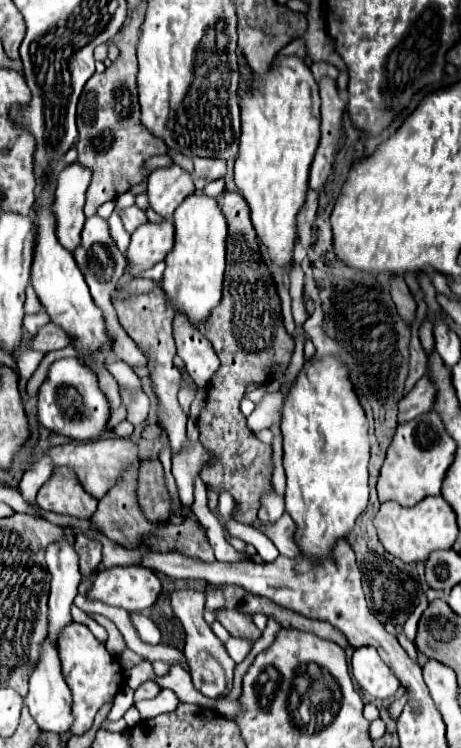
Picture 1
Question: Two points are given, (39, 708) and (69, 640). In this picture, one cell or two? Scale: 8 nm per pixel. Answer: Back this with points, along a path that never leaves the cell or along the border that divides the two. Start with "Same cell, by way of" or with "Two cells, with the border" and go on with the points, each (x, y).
Two cells, with the border (56, 644), (57, 651), (59, 652), (62, 674), (64, 675), (66, 684), (68, 684), (73, 694), (73, 722), (70, 734)

